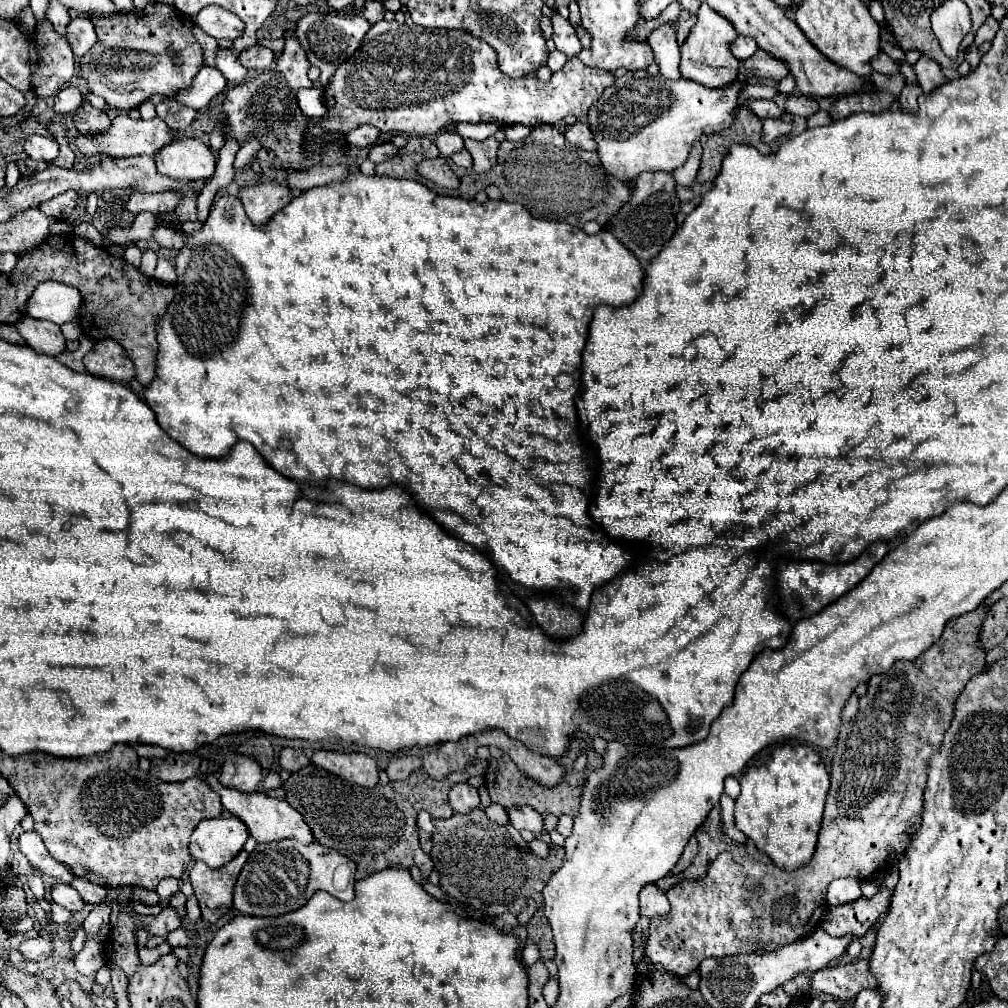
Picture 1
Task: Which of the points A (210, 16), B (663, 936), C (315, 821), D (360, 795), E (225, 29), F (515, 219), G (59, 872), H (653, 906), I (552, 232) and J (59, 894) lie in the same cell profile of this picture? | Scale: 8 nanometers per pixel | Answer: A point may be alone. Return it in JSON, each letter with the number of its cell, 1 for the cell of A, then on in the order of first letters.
{"A":1,"B":2,"C":3,"D":3,"E":1,"F":4,"G":5,"H":6,"I":4,"J":7}

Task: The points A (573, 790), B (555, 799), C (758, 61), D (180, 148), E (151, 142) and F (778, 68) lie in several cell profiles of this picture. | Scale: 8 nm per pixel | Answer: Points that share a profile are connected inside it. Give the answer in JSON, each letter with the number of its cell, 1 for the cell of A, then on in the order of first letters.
{"A":1,"B":1,"C":2,"D":3,"E":4,"F":2}

